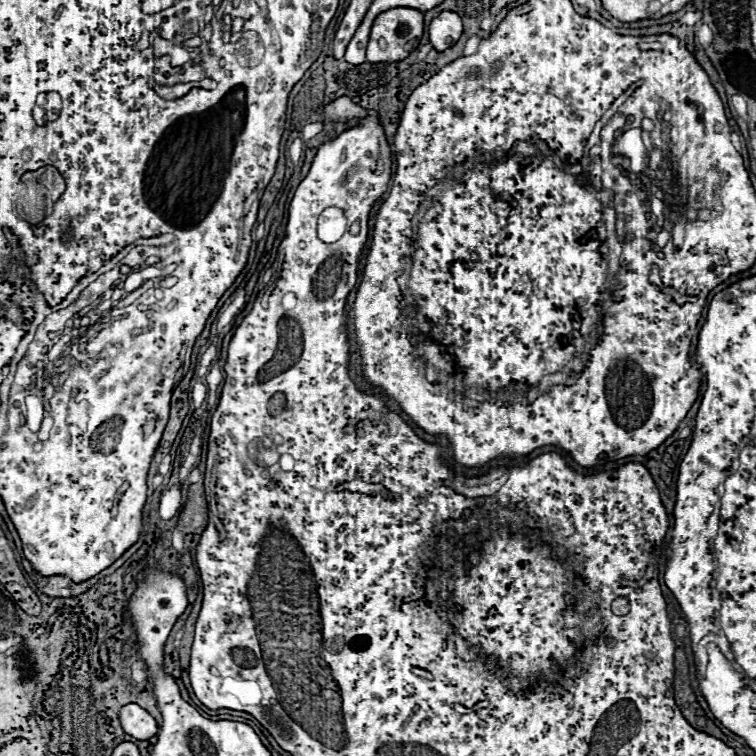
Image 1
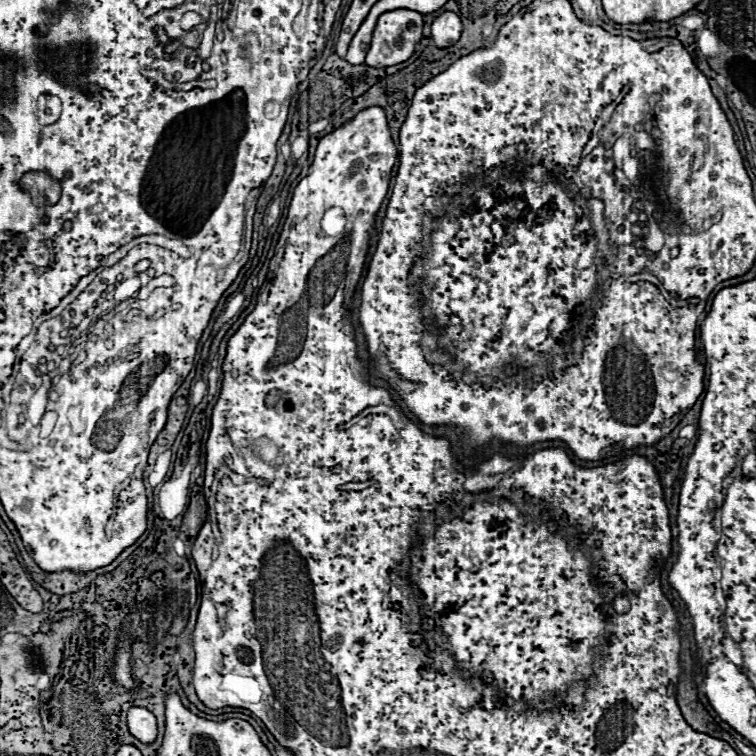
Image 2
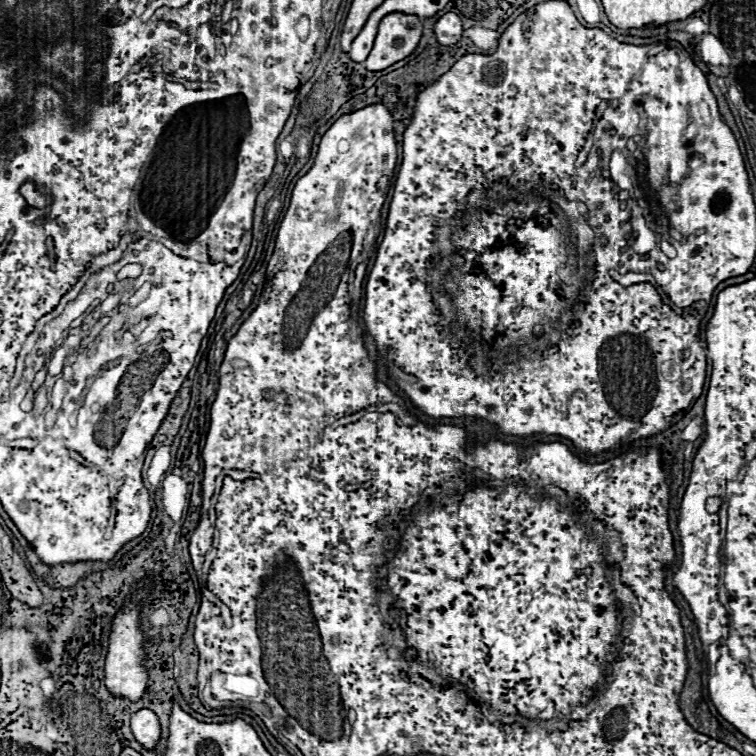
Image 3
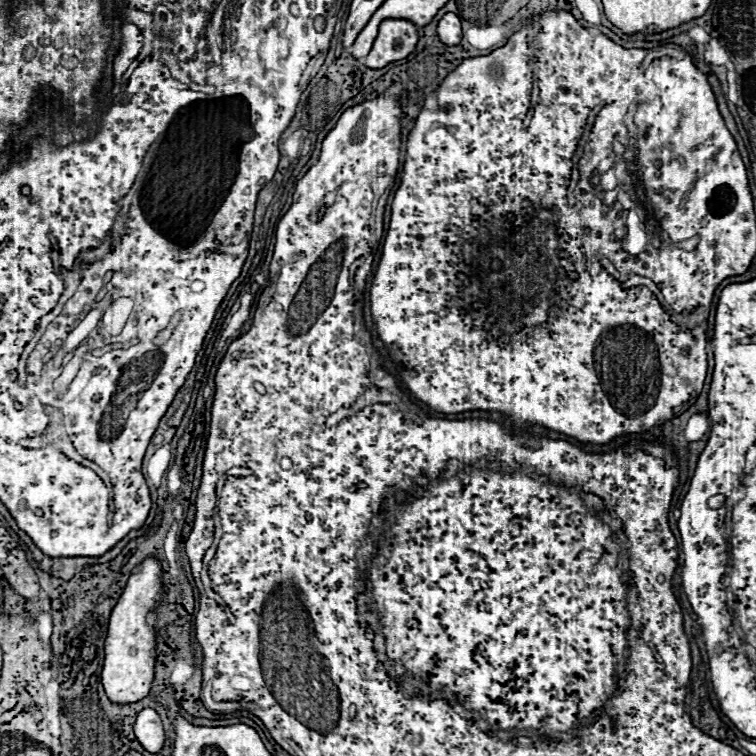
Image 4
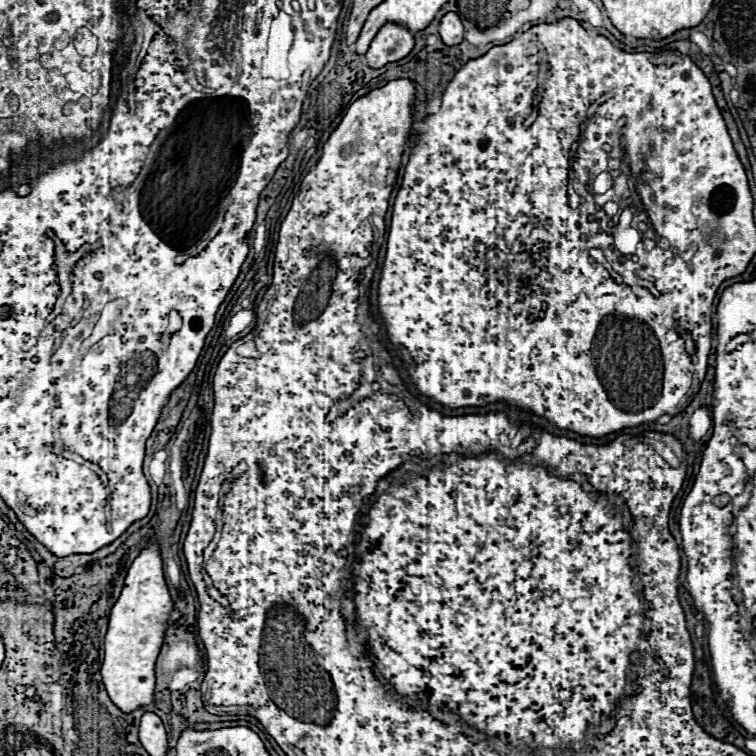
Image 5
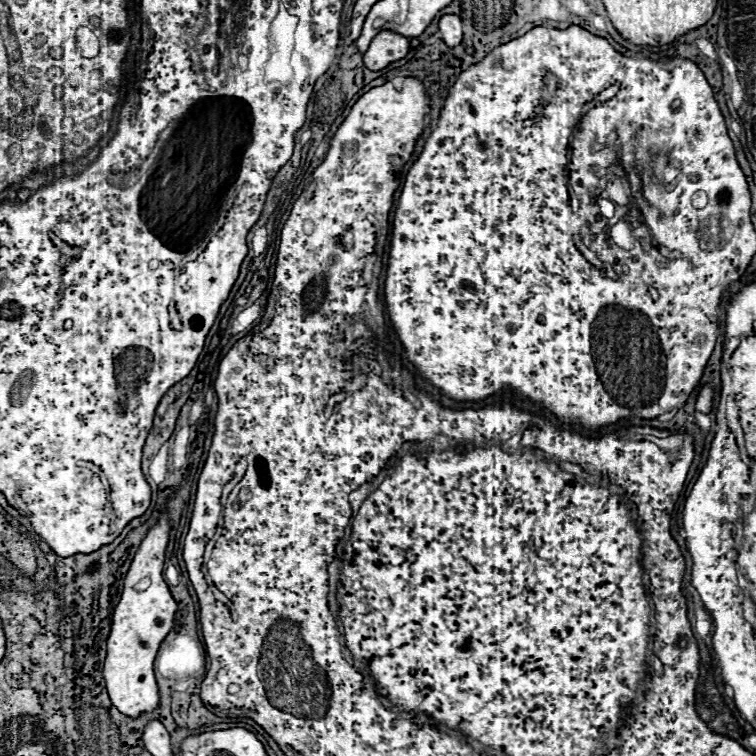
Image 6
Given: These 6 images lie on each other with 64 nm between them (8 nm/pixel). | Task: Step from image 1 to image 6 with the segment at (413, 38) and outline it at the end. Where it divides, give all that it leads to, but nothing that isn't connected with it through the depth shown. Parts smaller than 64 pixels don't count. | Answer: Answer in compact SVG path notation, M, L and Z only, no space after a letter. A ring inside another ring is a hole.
M380 32L372 40L370 48L366 50L364 64L368 70L378 72L378 70L386 68L390 62L404 58L408 48L410 48L410 38L404 38L394 32Z

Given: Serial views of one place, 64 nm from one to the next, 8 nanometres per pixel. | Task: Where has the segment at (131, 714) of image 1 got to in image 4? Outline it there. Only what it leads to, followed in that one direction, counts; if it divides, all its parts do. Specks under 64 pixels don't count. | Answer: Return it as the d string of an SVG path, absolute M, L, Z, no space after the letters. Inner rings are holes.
M150 708L138 712L136 724L134 724L134 734L136 734L136 740L150 754L158 754L164 746L164 728L160 722L160 716Z

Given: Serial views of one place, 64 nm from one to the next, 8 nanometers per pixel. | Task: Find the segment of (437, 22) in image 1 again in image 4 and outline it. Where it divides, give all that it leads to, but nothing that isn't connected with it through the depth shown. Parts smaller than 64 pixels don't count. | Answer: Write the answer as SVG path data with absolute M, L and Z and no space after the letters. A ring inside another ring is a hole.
M448 12L440 22L438 22L438 38L446 46L456 46L462 40L462 26L460 18L454 12Z

